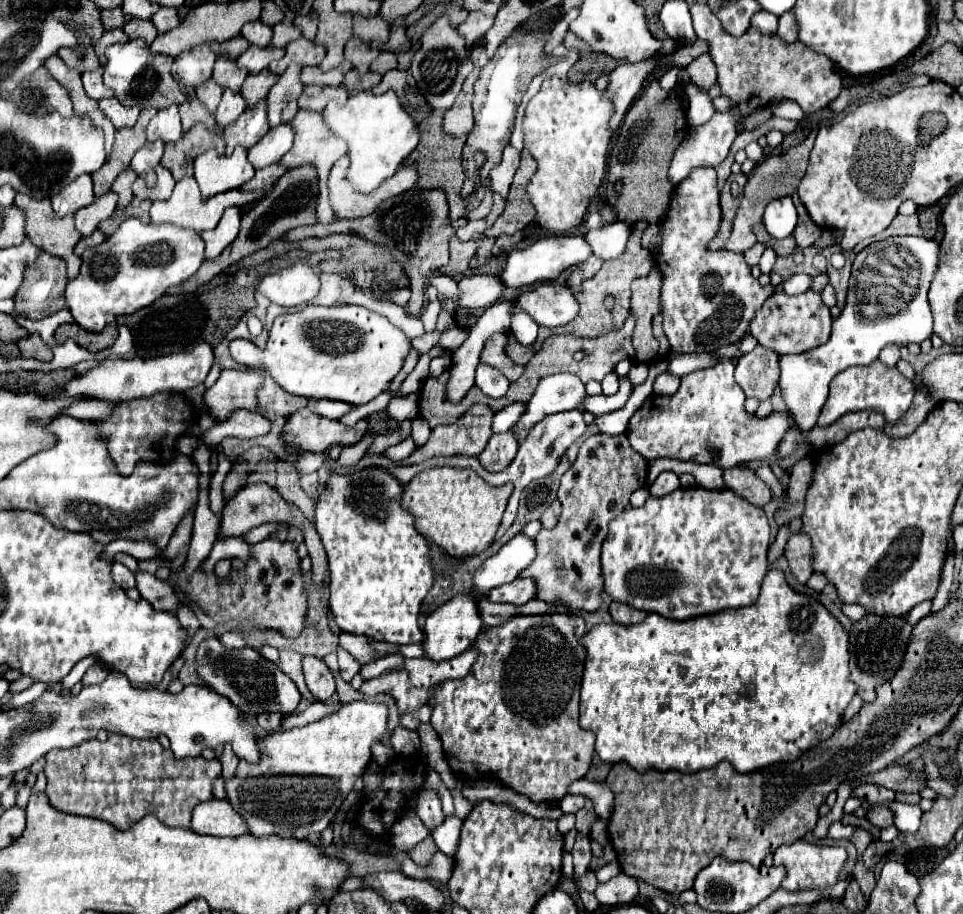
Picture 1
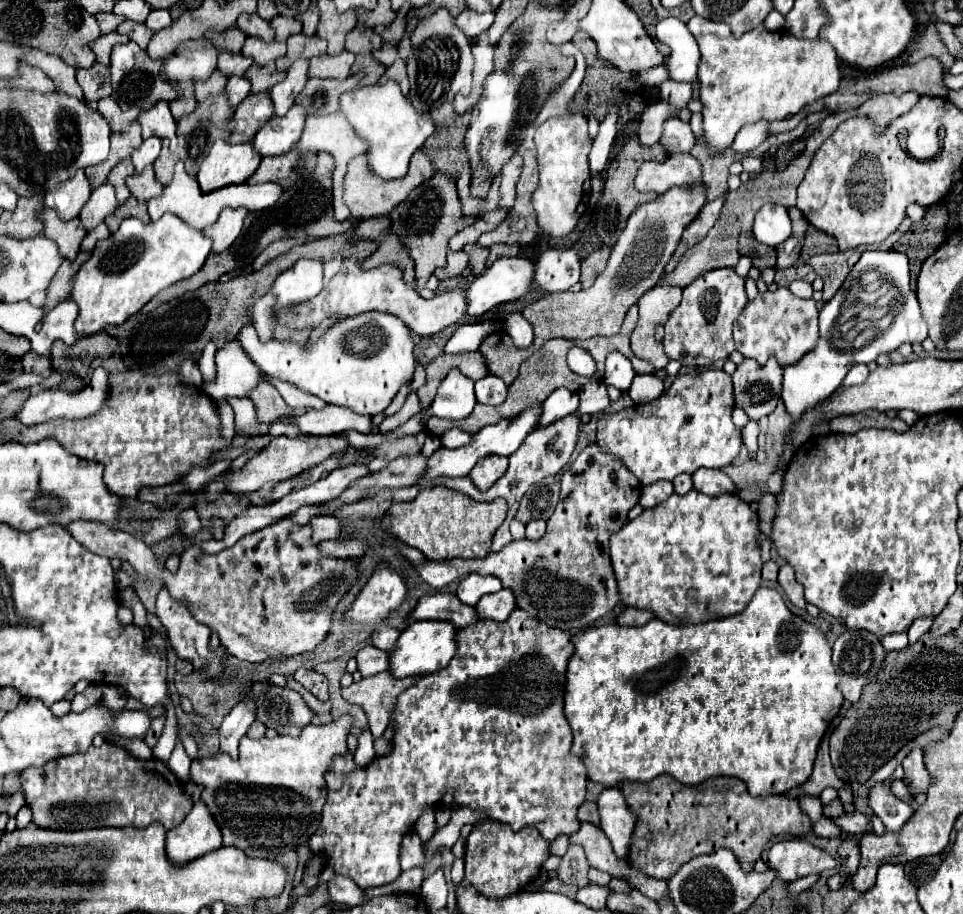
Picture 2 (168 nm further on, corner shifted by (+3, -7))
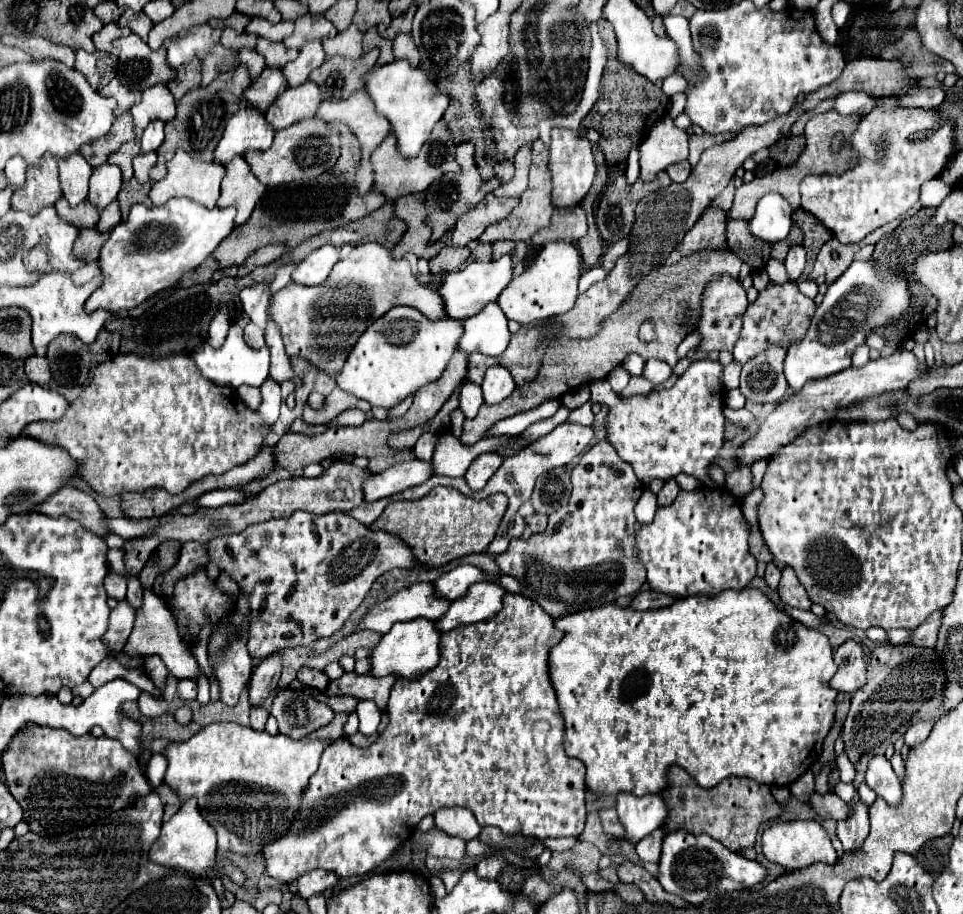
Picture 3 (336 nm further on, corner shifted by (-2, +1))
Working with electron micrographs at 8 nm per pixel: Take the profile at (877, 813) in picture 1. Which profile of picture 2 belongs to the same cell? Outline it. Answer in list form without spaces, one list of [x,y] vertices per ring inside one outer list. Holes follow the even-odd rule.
[[[852,812],[852,814],[842,814],[840,818],[836,818],[834,824],[836,824],[842,832],[846,832],[846,834],[856,834],[856,836],[860,836],[860,832],[864,834],[864,832],[868,830],[870,820],[868,820],[864,814],[860,814],[860,812]]]

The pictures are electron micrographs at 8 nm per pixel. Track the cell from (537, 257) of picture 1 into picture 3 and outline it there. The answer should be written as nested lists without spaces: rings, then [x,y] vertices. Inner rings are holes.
[[[505,254],[497,260],[491,260],[487,264],[473,262],[473,264],[463,266],[457,272],[449,272],[443,280],[443,286],[439,288],[439,294],[445,302],[445,312],[451,318],[465,320],[477,312],[481,312],[487,302],[497,302],[499,294],[505,290],[505,286],[509,286],[509,282],[513,278],[515,278],[515,268],[513,268],[513,258],[509,254]]]

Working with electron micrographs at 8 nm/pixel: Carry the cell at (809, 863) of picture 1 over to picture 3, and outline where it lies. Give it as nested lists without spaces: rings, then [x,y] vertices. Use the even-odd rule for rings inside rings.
[[[797,820],[797,822],[773,824],[771,828],[767,828],[763,832],[761,842],[763,842],[765,858],[769,858],[771,862],[777,862],[789,870],[807,868],[815,862],[823,862],[823,864],[835,864],[837,862],[835,848],[833,848],[831,840],[827,838],[825,828],[815,820]]]

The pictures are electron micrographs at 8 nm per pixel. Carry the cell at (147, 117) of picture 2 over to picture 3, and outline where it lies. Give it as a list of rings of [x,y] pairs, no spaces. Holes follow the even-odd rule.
[[[157,84],[143,92],[141,102],[131,108],[131,114],[133,114],[135,126],[143,130],[153,120],[161,120],[161,122],[173,120],[175,108],[177,106],[175,106],[173,94],[167,90],[165,84]]]

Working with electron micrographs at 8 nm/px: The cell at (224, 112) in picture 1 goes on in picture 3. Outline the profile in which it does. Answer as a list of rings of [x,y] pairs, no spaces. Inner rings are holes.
[[[245,48],[239,50],[239,62],[247,66],[247,70],[249,70],[249,74],[251,74],[253,80],[255,80],[255,78],[263,72],[263,68],[265,68],[263,56],[257,54],[255,50],[245,50]]]

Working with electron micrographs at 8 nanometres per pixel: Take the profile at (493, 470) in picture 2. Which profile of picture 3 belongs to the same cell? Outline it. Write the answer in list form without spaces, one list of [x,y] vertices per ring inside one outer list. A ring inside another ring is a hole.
[[[489,452],[489,454],[481,454],[473,460],[473,464],[469,466],[467,474],[465,474],[465,480],[467,484],[473,488],[473,490],[481,490],[487,480],[497,472],[497,468],[501,466],[505,458],[499,454],[499,452]]]

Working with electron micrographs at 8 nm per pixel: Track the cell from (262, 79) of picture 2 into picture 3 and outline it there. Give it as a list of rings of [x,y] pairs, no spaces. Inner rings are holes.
[[[265,38],[257,40],[255,50],[265,58],[265,64],[273,66],[273,68],[283,68],[287,62],[291,62],[299,54],[297,50],[287,50],[283,44],[275,44],[275,42],[269,42]]]

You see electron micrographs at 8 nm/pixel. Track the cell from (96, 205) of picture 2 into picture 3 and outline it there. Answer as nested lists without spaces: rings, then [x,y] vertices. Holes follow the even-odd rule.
[[[103,164],[93,170],[89,182],[89,202],[97,206],[97,210],[105,210],[121,190],[121,168],[115,164]]]

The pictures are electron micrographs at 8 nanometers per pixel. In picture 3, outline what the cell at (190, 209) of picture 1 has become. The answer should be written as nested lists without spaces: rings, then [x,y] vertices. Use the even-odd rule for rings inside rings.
[[[177,150],[173,160],[167,164],[167,176],[151,186],[149,198],[155,206],[163,206],[169,198],[185,196],[185,198],[191,198],[193,202],[201,202],[203,206],[215,208],[215,202],[217,202],[219,190],[221,190],[219,186],[221,186],[223,178],[225,178],[225,168],[221,164],[201,162],[201,160],[195,160],[189,154],[185,154],[185,150]]]

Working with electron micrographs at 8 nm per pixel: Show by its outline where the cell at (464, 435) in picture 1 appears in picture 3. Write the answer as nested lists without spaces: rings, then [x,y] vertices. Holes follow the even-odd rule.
[[[335,462],[331,464],[321,476],[317,478],[287,478],[281,482],[275,482],[267,486],[259,496],[247,500],[245,504],[227,504],[219,508],[199,508],[191,516],[181,516],[179,512],[171,512],[169,520],[157,530],[155,534],[147,534],[143,538],[137,538],[133,544],[125,544],[123,550],[127,552],[125,556],[125,566],[131,574],[139,574],[141,568],[145,566],[149,554],[163,542],[163,540],[197,540],[197,542],[209,542],[217,536],[229,536],[235,532],[245,530],[251,524],[265,522],[269,518],[283,518],[293,514],[295,510],[307,510],[313,514],[327,514],[335,510],[351,510],[357,506],[365,504],[365,494],[361,494],[361,482],[365,482],[365,474],[371,474],[369,468],[359,468],[347,462]]]

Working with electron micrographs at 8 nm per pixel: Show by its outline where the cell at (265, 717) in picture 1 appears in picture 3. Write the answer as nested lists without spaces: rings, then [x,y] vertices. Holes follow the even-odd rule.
[[[251,708],[251,728],[253,730],[265,730],[265,722],[269,718],[269,712],[265,708]]]

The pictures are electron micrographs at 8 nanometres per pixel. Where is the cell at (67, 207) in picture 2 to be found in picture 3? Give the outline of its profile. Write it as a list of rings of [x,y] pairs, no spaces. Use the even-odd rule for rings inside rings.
[[[79,152],[71,154],[69,160],[59,162],[61,190],[71,206],[77,206],[79,202],[87,200],[91,172],[93,172],[93,168],[87,164],[87,160]]]

